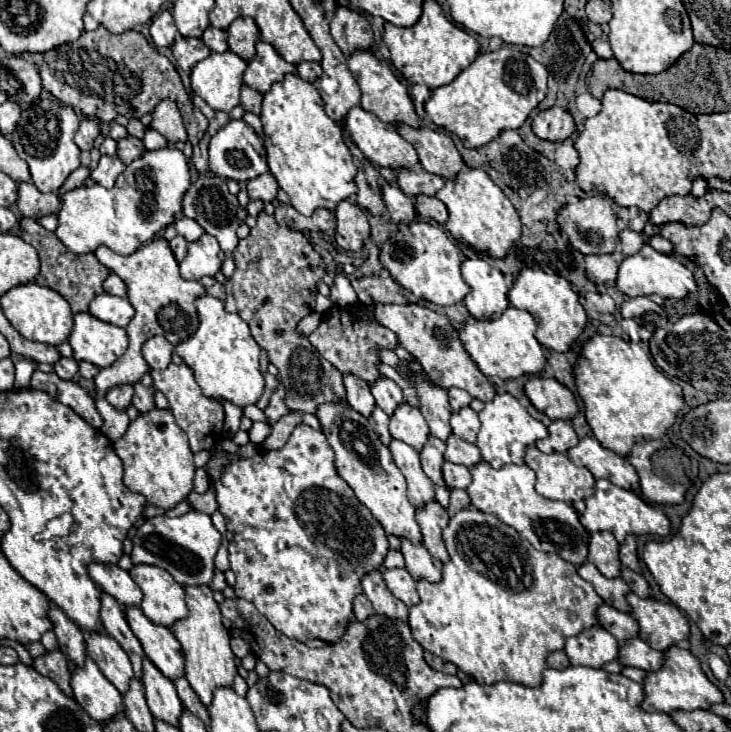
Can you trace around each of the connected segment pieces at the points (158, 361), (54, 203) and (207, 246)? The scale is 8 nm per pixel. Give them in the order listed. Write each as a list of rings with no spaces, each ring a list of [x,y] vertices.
[[[154,336],[144,344],[142,354],[150,368],[166,368],[170,364],[172,350],[174,346],[164,336]]]
[[[22,182],[18,184],[18,210],[24,218],[38,220],[48,214],[56,214],[60,200],[56,194],[44,194],[34,184]]]
[[[210,234],[200,236],[188,246],[188,256],[180,262],[180,274],[186,280],[200,280],[202,276],[214,276],[224,260],[224,252],[218,240]]]

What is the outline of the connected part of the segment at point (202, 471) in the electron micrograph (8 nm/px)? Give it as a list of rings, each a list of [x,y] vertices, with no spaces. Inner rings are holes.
[[[198,468],[194,476],[194,490],[197,493],[203,494],[209,489],[208,476],[205,468]]]

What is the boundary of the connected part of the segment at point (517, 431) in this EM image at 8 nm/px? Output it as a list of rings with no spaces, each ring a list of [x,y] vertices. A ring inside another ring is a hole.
[[[508,392],[496,394],[494,400],[486,402],[484,410],[478,416],[482,422],[482,428],[478,432],[476,446],[480,448],[482,460],[488,462],[496,470],[506,466],[506,464],[524,464],[524,450],[528,446],[532,446],[536,440],[548,436],[546,426],[540,420],[532,418],[526,412],[526,408]]]

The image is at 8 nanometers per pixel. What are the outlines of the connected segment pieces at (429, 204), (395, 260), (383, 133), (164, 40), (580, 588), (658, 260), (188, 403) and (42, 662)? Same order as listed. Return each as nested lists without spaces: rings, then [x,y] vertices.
[[[424,194],[416,196],[416,210],[420,216],[436,220],[438,224],[444,224],[448,218],[446,206],[438,198],[432,198],[432,196],[424,196]]]
[[[412,222],[408,230],[396,232],[390,240],[384,242],[380,260],[400,286],[404,286],[408,292],[420,296],[426,302],[452,306],[456,302],[462,302],[464,296],[470,292],[470,286],[466,286],[460,274],[460,248],[458,244],[454,244],[452,238],[448,238],[444,228],[440,228],[438,224]]]
[[[360,106],[352,108],[346,116],[346,130],[350,134],[350,138],[354,140],[354,144],[364,152],[364,156],[380,166],[380,168],[394,168],[400,170],[402,166],[416,166],[418,164],[418,154],[414,150],[412,144],[408,144],[396,130],[394,124],[384,124],[378,116],[374,116],[372,112],[362,110]]]
[[[162,10],[160,14],[156,14],[152,18],[152,24],[150,24],[150,36],[154,40],[154,44],[158,48],[170,48],[174,44],[174,38],[176,38],[178,30],[176,30],[176,24],[174,24],[174,18],[168,10]]]
[[[464,508],[456,512],[444,530],[444,542],[450,554],[450,562],[444,564],[442,570],[444,578],[438,584],[426,580],[418,582],[420,604],[410,608],[408,624],[414,640],[418,640],[424,650],[444,662],[452,662],[472,680],[486,684],[508,680],[528,688],[538,688],[542,684],[546,656],[562,650],[566,638],[598,626],[594,614],[604,600],[596,594],[590,582],[580,578],[576,566],[562,560],[558,554],[536,550],[496,516],[476,508]]]
[[[646,244],[638,254],[624,258],[624,262],[620,264],[620,270],[618,270],[616,288],[630,298],[658,294],[662,298],[680,300],[680,298],[696,292],[696,282],[694,282],[692,270],[688,270],[680,260],[666,256],[666,254],[660,254],[652,246]]]
[[[170,364],[166,370],[150,370],[150,376],[154,380],[154,388],[160,390],[168,402],[170,410],[176,418],[176,424],[186,432],[190,450],[200,452],[200,450],[212,450],[216,442],[222,440],[222,422],[224,422],[224,410],[222,404],[214,398],[206,398],[196,384],[192,370],[186,364]]]
[[[54,650],[54,652],[48,652],[46,656],[34,658],[32,666],[42,676],[48,676],[50,680],[58,682],[58,688],[66,696],[72,696],[72,690],[70,690],[70,670],[68,670],[68,664],[66,664],[66,656],[60,650]]]

